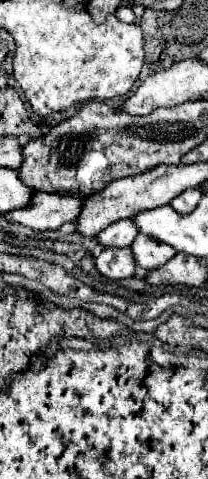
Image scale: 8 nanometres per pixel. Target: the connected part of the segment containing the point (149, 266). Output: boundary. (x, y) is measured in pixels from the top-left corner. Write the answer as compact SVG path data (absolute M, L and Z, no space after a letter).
M138 234L130 248L134 252L136 264L144 270L154 270L154 268L164 266L176 254L176 250L172 246L162 244L162 242L154 240L150 236L144 236L144 234Z

